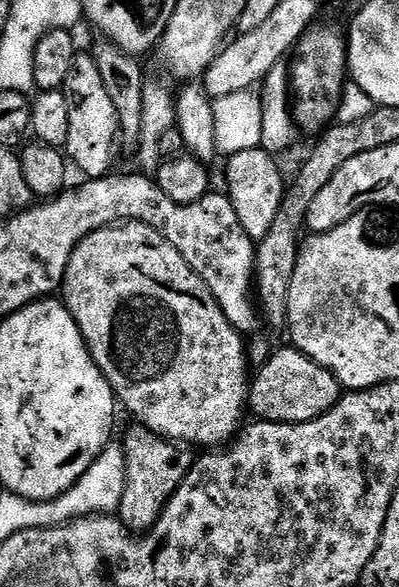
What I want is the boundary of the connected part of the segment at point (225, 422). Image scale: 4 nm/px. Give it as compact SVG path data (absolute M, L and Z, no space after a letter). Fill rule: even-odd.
M130 219L127 222L119 221L111 226L103 227L100 231L89 233L76 246L70 257L62 284L62 299L74 312L76 322L80 325L80 331L88 342L92 358L99 363L100 370L103 371L108 382L121 392L122 390L128 391L125 399L123 396L123 406L125 403L144 422L141 424L147 430L172 441L180 441L178 439L184 438L188 443L201 443L201 448L204 449L216 449L221 445L231 444L235 440L245 422L244 411L246 413L246 404L249 402L250 373L248 375L248 371L250 372L250 364L246 343L240 340L243 339L241 332L232 326L232 321L228 318L225 308L213 295L211 286L193 271L191 265L182 257L182 253L178 253L178 249L166 238L163 230L153 227L147 221Z

